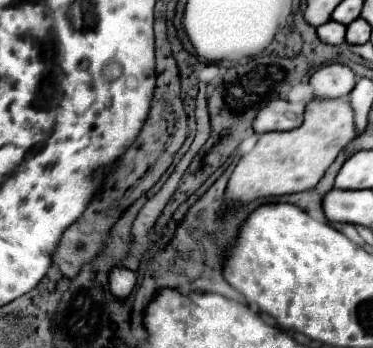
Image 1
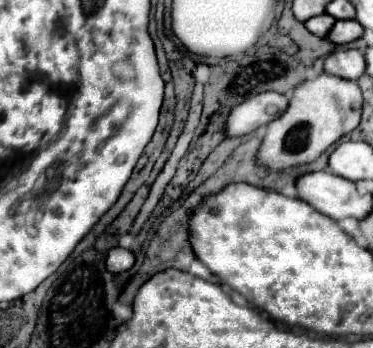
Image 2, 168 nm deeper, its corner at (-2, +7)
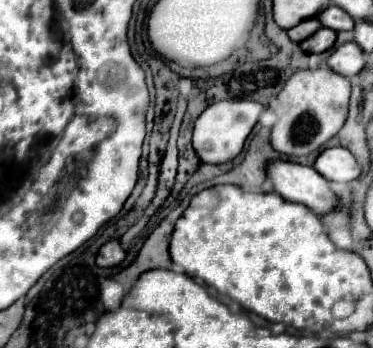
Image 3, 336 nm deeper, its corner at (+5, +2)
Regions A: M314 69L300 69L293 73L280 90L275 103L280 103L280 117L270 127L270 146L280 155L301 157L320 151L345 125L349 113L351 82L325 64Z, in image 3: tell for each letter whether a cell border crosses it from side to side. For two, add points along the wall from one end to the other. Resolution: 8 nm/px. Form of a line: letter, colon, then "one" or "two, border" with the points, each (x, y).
A: one

